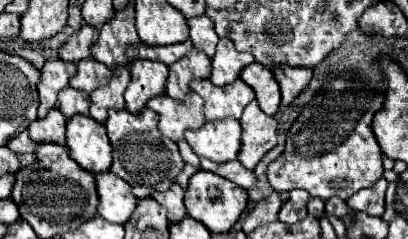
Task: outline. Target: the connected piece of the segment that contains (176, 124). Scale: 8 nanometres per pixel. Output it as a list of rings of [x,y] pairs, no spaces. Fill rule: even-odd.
[[[189,91],[183,101],[171,99],[169,95],[159,95],[151,99],[147,107],[157,111],[159,131],[173,141],[181,141],[185,129],[197,129],[205,123],[203,99],[195,91]]]

